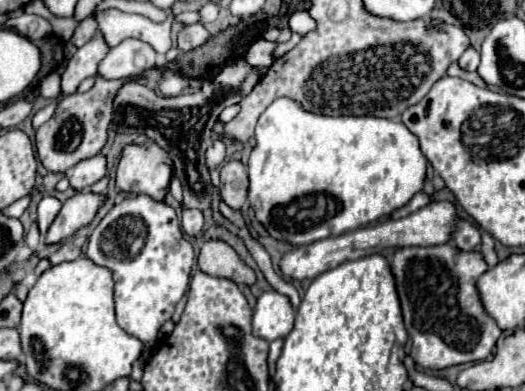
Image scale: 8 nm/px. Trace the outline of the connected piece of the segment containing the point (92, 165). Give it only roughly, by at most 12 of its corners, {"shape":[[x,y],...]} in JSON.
{"shape":[[104,155],[72,167],[70,187],[84,191],[106,175]]}

